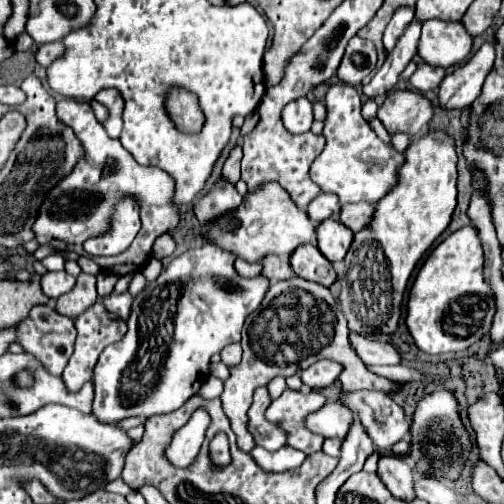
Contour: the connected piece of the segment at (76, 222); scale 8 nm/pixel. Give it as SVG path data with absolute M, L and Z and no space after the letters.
M59 100L57 102L57 116L63 124L73 128L77 138L85 146L85 158L77 164L77 170L69 174L69 178L63 178L57 188L53 188L47 196L47 200L41 206L41 214L37 222L33 224L33 232L37 236L39 244L51 244L53 248L61 252L77 252L83 256L83 242L89 238L95 238L99 234L109 232L109 216L113 214L115 206L125 198L135 198L139 204L141 214L141 232L129 248L120 258L95 258L95 262L117 276L123 276L131 270L141 268L149 256L153 242L169 232L175 230L181 214L179 208L173 204L175 194L175 180L163 172L161 168L153 166L141 166L123 146L119 140L113 140L107 136L103 124L95 118L89 104L79 100Z

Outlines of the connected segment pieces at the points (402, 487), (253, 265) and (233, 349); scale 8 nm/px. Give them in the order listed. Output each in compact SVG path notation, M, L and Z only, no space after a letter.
M393 454L381 456L379 460L379 478L387 484L389 492L401 500L415 500L413 490L413 466L409 466L407 458L399 458Z
M237 258L235 260L235 270L237 274L241 274L243 278L255 278L255 276L261 276L261 264L259 262L247 262L243 258Z
M229 344L221 350L221 362L227 366L235 366L241 362L241 346L239 344Z

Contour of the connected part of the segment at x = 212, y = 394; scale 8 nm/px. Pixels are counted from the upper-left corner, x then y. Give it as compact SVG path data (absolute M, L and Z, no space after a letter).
M209 378L207 380L207 384L201 388L201 396L203 398L217 398L219 394L223 392L223 380L219 380L219 378Z

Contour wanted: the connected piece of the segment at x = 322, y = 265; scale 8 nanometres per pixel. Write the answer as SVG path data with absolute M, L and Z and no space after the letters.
M313 244L299 246L291 256L291 266L293 266L297 276L311 280L311 282L317 282L317 284L327 286L327 288L331 284L335 284L335 280L337 280L337 274L333 270L331 262Z

